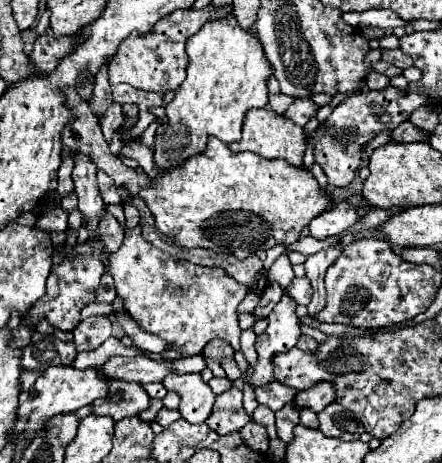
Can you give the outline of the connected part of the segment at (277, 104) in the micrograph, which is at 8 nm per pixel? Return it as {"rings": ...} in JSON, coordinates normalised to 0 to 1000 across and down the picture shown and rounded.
{"rings":[[[609,203],[609,227],[627,246],[640,248],[654,227],[667,218],[672,210],[658,210],[645,203]]]}

